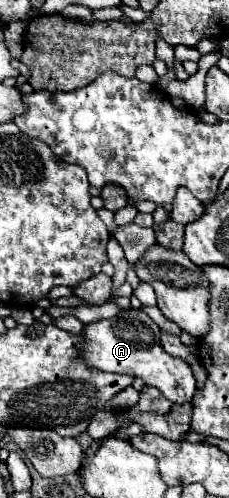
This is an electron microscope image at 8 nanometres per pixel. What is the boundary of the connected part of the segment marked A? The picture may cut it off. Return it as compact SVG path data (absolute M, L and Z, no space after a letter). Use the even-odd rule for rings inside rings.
M122 310L110 320L100 320L84 326L84 360L96 370L130 374L158 388L170 402L186 404L196 392L196 380L190 366L182 358L174 358L160 346L160 328L142 310Z

